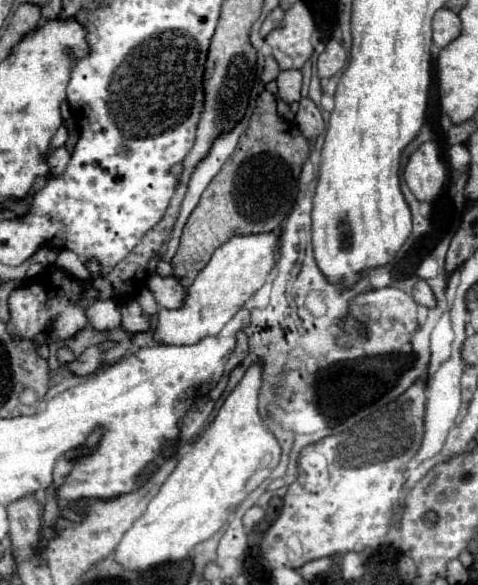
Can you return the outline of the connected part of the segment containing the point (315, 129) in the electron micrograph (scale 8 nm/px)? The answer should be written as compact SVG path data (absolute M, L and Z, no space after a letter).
M300 99L300 109L296 113L296 123L300 133L306 139L314 139L322 133L324 129L324 121L320 115L320 109L310 101L310 99Z

